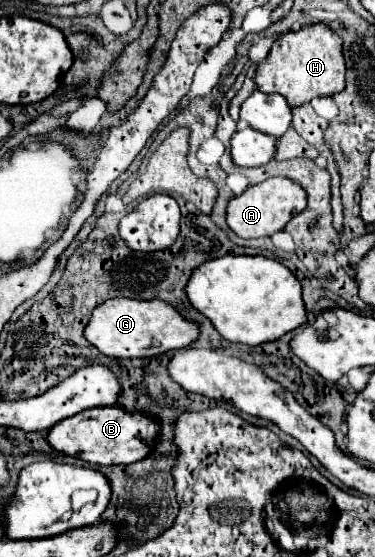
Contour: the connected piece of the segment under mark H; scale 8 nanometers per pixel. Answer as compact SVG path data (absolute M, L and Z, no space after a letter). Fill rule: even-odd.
M309 24L277 38L269 56L257 64L255 84L261 92L281 94L289 106L301 106L317 96L333 96L345 88L343 40L325 24Z

